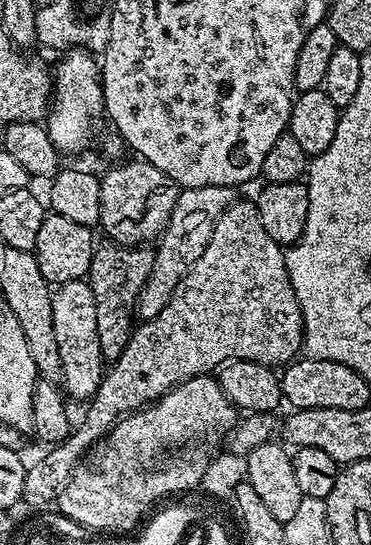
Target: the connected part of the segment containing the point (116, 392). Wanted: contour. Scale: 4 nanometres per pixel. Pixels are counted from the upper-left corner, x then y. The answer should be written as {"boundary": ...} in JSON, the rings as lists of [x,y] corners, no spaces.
{"boundary":[[[234,201],[219,217],[211,233],[211,241],[207,241],[207,249],[203,249],[199,261],[195,261],[195,265],[191,265],[179,285],[175,285],[171,301],[167,301],[167,305],[163,305],[163,310],[155,317],[144,320],[134,330],[123,353],[119,353],[119,357],[112,360],[111,366],[101,377],[99,389],[92,399],[88,400],[86,407],[89,408],[85,411],[81,428],[78,431],[77,428],[70,430],[68,437],[61,444],[50,446],[46,450],[49,452],[42,459],[26,466],[21,494],[24,506],[45,507],[48,503],[50,506],[55,499],[55,489],[68,484],[83,456],[94,444],[104,440],[113,424],[130,415],[132,411],[140,411],[142,407],[156,403],[183,381],[194,379],[197,375],[216,372],[230,359],[255,361],[277,369],[294,362],[302,354],[304,345],[303,313],[295,297],[291,277],[287,273],[285,251],[280,243],[271,241],[267,229],[263,229],[256,202]]]}

